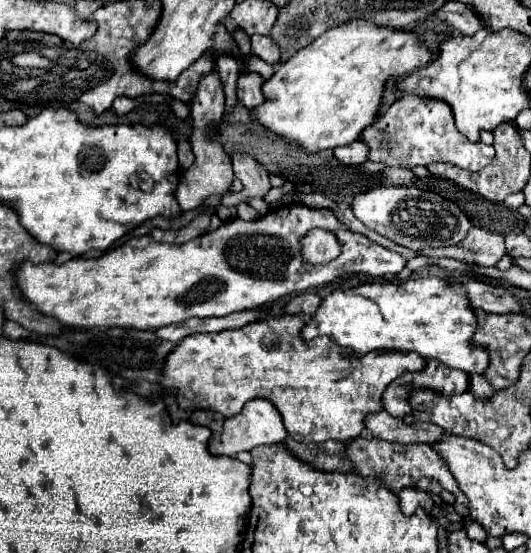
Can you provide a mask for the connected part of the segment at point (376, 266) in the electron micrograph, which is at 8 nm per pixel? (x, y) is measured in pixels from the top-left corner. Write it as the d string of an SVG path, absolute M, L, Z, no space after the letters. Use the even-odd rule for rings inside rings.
M283 205L277 211L269 211L261 219L243 221L231 219L221 223L219 229L195 237L183 245L173 243L157 243L151 235L133 237L121 247L107 251L95 259L71 259L63 265L43 263L33 265L25 261L17 267L17 287L23 297L37 307L39 313L57 319L63 327L69 329L93 329L93 327L131 327L139 331L159 329L171 323L181 323L191 317L223 317L235 311L257 309L271 301L279 301L285 295L301 293L309 287L323 285L347 273L367 273L367 275L387 275L399 273L407 265L407 259L399 253L393 253L361 233L353 233L345 229L343 223L337 221L331 209L309 209L305 205ZM323 227L327 231L335 231L343 241L343 253L331 261L329 265L309 267L299 261L299 237L307 231Z

